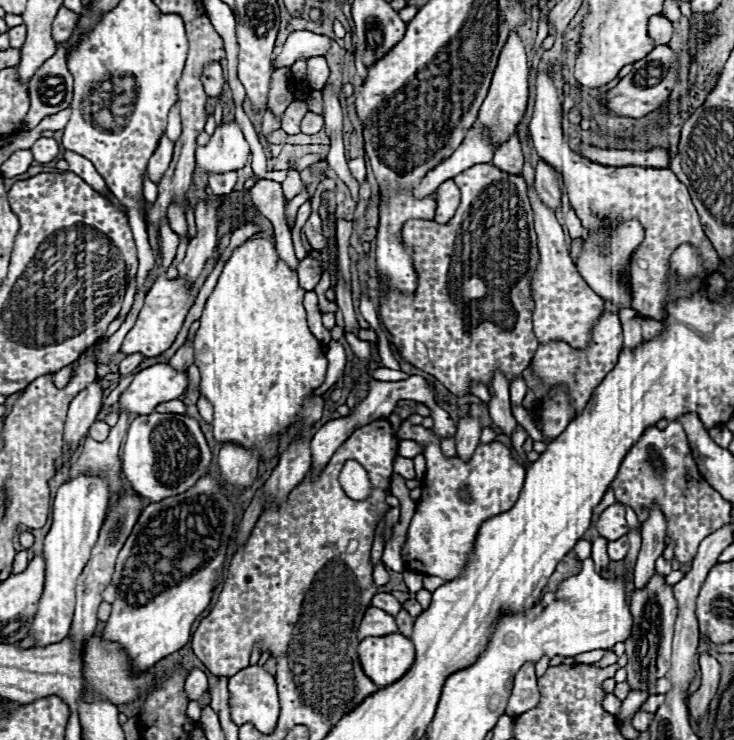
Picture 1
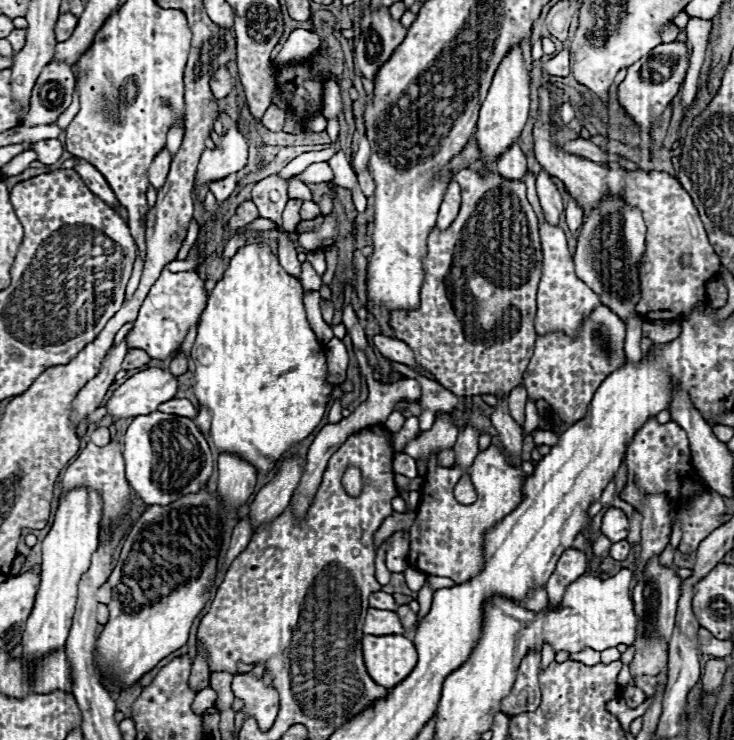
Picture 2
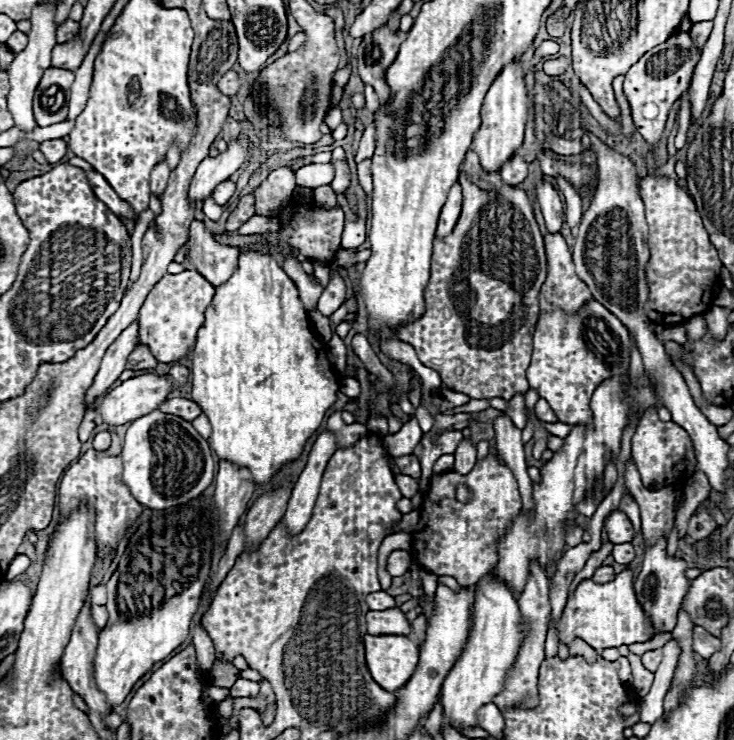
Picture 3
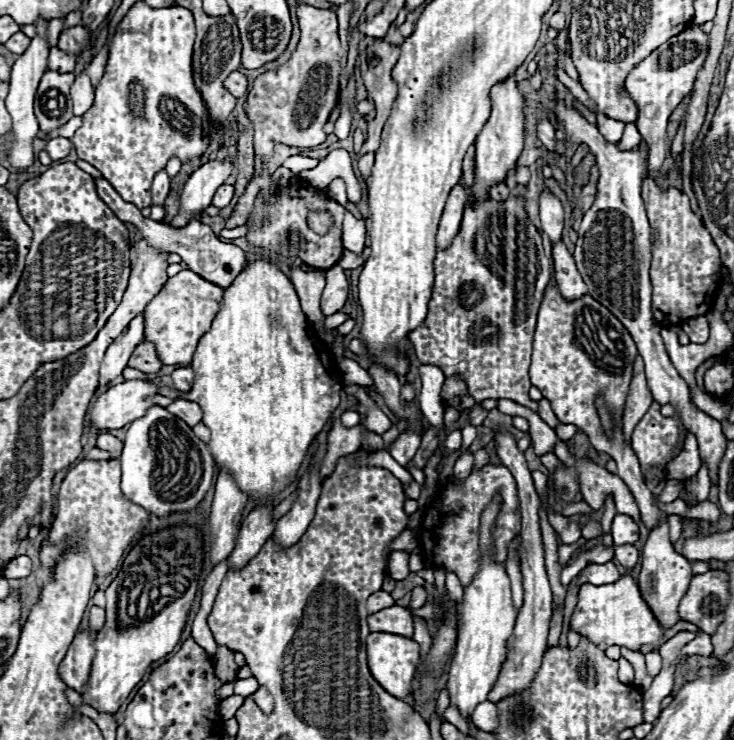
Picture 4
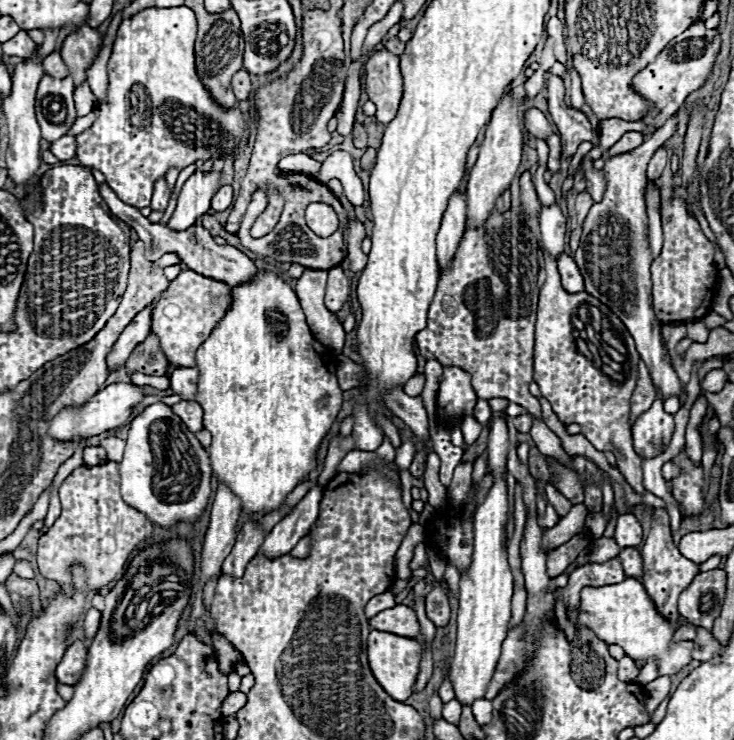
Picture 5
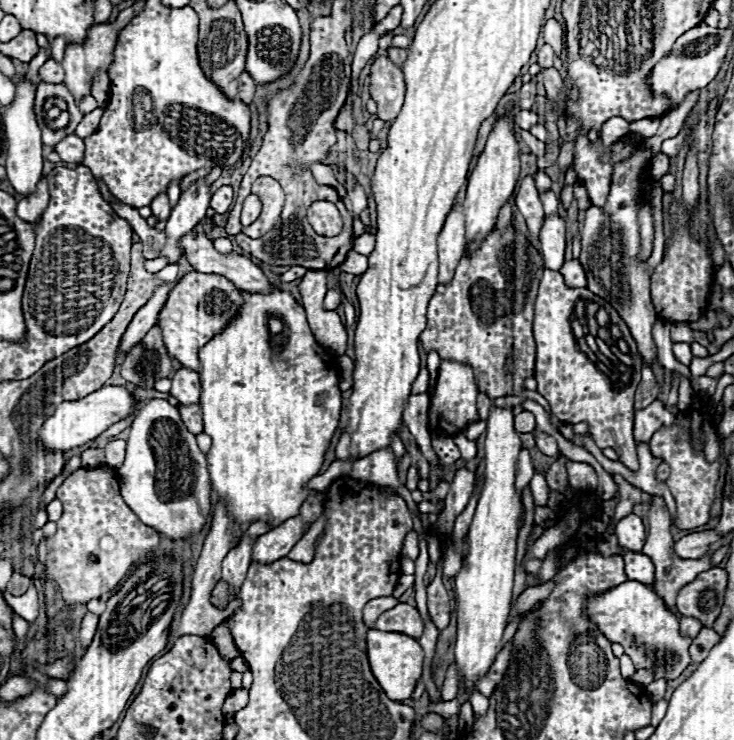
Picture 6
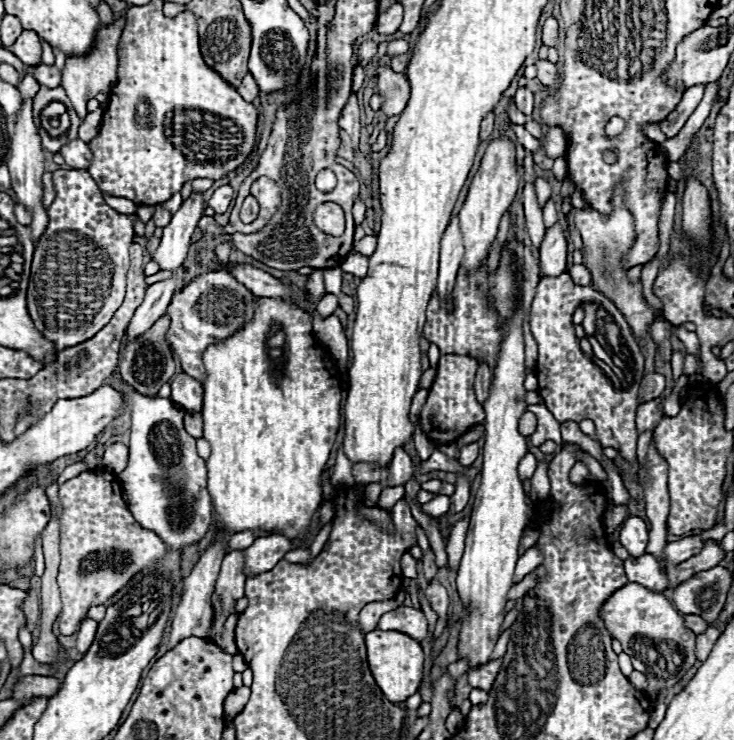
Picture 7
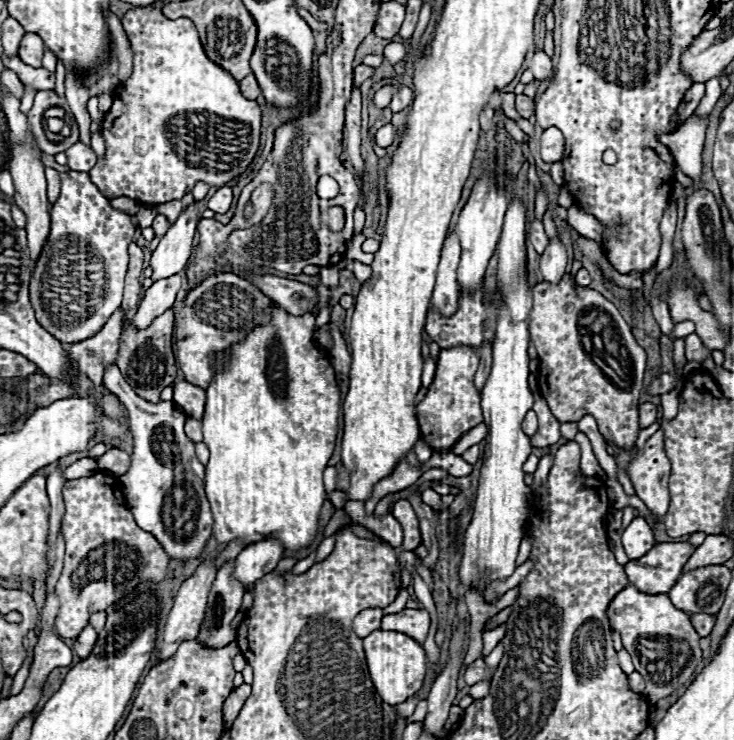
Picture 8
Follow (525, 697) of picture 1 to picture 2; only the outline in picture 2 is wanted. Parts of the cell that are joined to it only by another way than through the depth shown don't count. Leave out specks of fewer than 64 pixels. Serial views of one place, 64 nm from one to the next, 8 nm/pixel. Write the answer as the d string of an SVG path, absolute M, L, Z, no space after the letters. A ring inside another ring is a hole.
M530 650L518 668L516 682L506 698L500 700L500 710L508 716L520 712L532 712L540 706L540 688L538 688L538 668L540 652Z

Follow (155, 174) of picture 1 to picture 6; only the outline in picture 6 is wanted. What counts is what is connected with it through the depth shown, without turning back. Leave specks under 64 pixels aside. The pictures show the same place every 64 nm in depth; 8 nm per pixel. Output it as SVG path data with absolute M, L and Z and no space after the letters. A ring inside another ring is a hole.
M160 194L160 196L156 196L156 200L150 204L150 208L152 208L152 214L158 218L158 222L164 222L164 220L168 220L168 216L170 216L170 204L168 204L168 196L166 194Z

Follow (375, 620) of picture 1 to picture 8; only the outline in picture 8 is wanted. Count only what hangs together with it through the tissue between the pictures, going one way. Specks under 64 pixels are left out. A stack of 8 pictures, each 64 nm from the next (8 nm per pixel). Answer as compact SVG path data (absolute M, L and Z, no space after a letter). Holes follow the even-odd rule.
M406 608L398 614L382 618L382 630L402 632L420 644L424 644L424 640L428 636L428 628L430 628L430 614L426 610Z

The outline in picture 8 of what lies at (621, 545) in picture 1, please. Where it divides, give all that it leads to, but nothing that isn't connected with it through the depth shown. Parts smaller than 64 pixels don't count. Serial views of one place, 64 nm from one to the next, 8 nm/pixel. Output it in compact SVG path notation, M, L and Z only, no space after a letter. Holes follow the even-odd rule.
M660 542L640 560L630 560L624 570L632 586L644 594L666 594L676 584L688 556L692 556L688 542Z

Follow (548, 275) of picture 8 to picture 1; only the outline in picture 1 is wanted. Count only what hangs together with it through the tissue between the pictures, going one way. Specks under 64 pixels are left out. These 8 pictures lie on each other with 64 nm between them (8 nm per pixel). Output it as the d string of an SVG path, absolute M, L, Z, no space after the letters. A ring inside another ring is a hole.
M542 160L536 166L536 192L538 198L550 208L550 210L558 210L560 208L560 186L558 186L558 172L554 168L550 168L548 164L544 164Z

